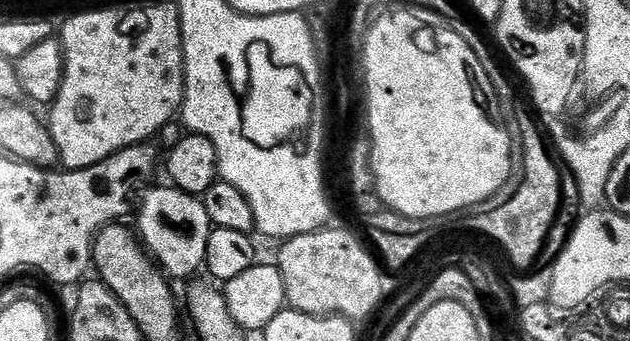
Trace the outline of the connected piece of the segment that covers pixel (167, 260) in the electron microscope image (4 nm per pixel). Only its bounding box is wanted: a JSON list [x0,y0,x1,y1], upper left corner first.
[137,185,213,280]

